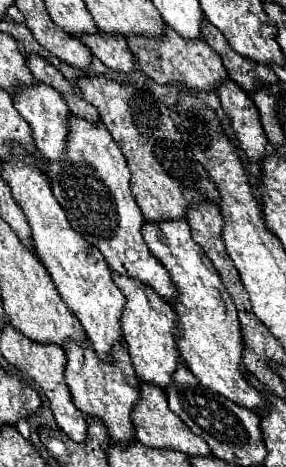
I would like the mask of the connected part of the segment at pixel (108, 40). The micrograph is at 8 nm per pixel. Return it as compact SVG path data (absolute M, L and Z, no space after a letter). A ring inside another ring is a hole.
M107 33L83 35L81 41L107 67L111 67L115 71L123 71L123 73L135 71L135 57L131 55L129 45L121 35L107 35ZM93 43L95 43L95 47L93 47Z

